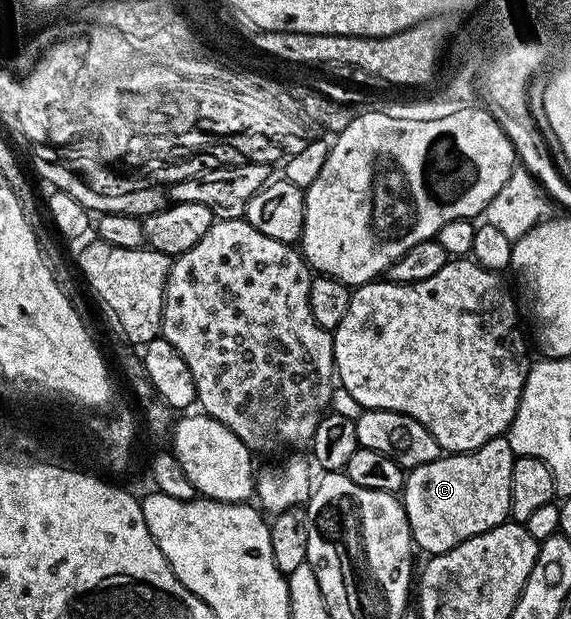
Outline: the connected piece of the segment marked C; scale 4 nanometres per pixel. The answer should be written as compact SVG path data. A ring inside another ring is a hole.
M503 436L488 440L475 450L463 454L447 453L428 464L415 466L405 475L404 485L400 491L400 501L406 510L410 534L414 538L415 547L419 551L427 550L427 555L443 554L459 546L477 534L496 528L501 522L507 521L510 512L510 489L512 488L512 464L515 454L510 447L509 437Z

